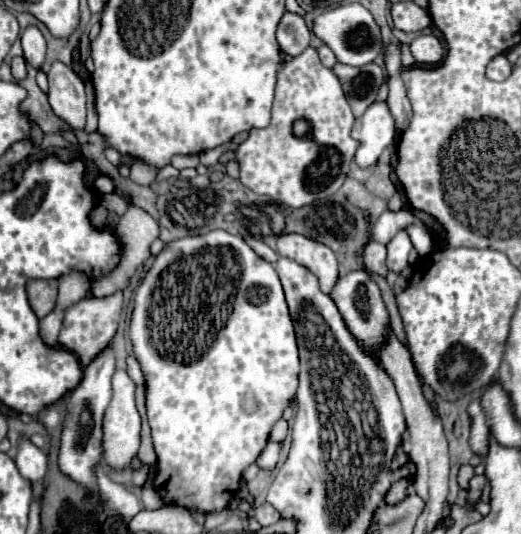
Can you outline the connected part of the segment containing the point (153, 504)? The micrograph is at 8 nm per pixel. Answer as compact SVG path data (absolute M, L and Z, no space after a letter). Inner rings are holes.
M152 482L142 488L142 502L144 502L146 510L158 510L162 506L168 506L168 502L164 502L164 498L158 494L158 490L152 486Z

